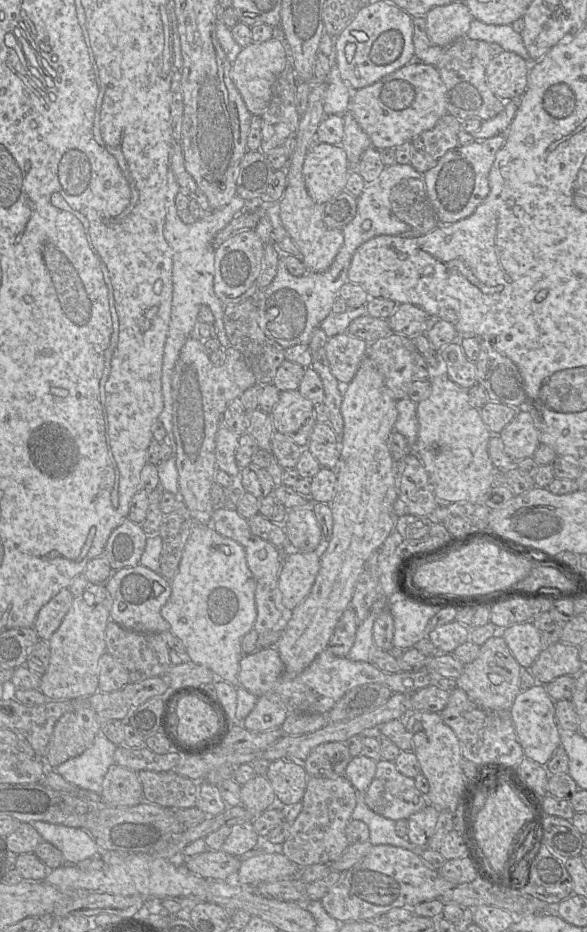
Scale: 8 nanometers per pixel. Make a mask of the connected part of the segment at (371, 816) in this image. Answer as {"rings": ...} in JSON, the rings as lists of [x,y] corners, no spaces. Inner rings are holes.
{"rings":[[[356,790],[356,806],[352,812],[351,820],[361,820],[369,828],[369,841],[373,845],[387,844],[405,848],[418,855],[424,850],[411,843],[406,838],[399,837],[395,831],[396,821],[385,818],[372,811],[365,802],[364,793]]]}

